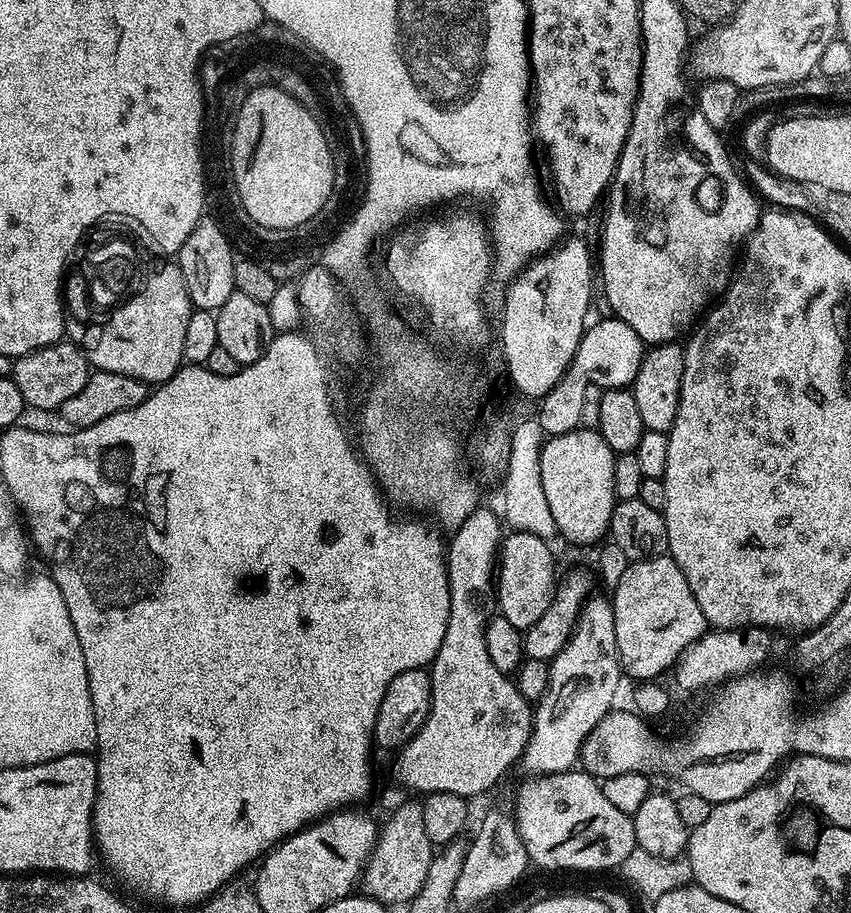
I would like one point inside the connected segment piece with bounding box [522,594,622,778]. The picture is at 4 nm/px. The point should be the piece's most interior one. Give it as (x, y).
(584, 677)

